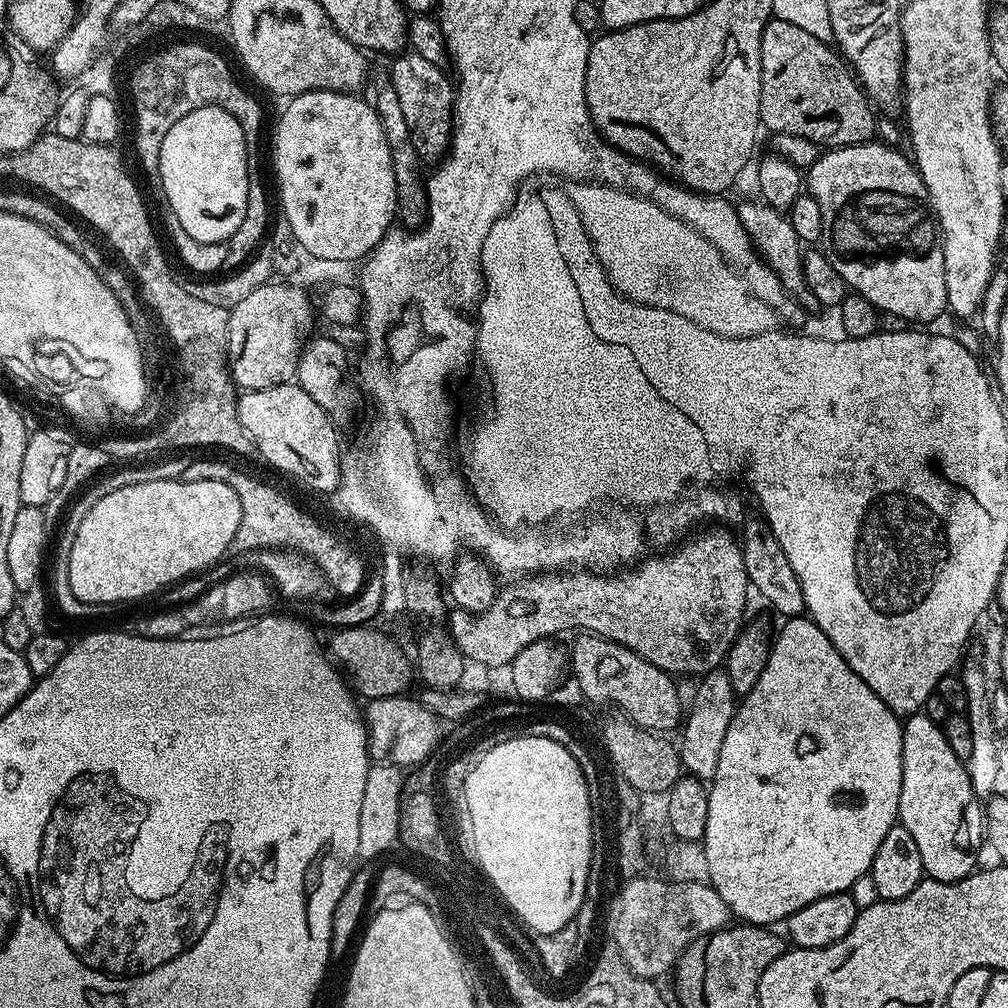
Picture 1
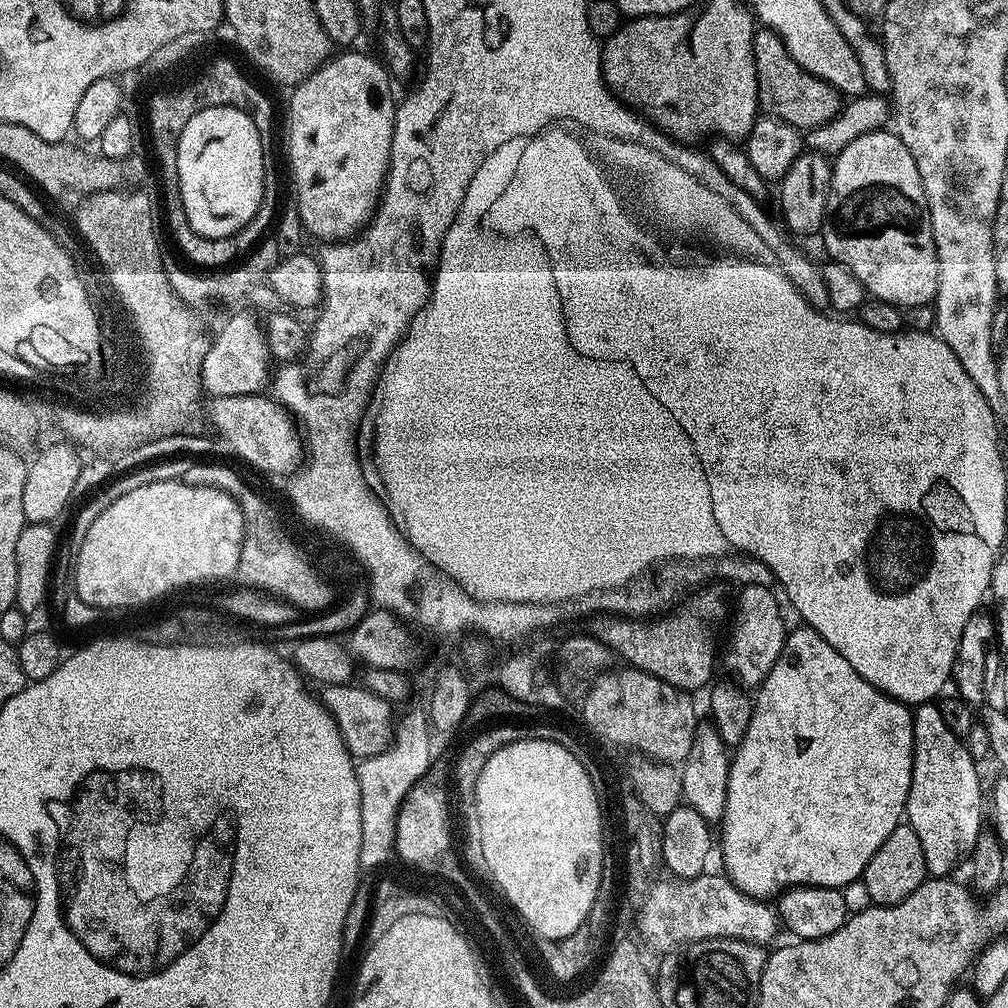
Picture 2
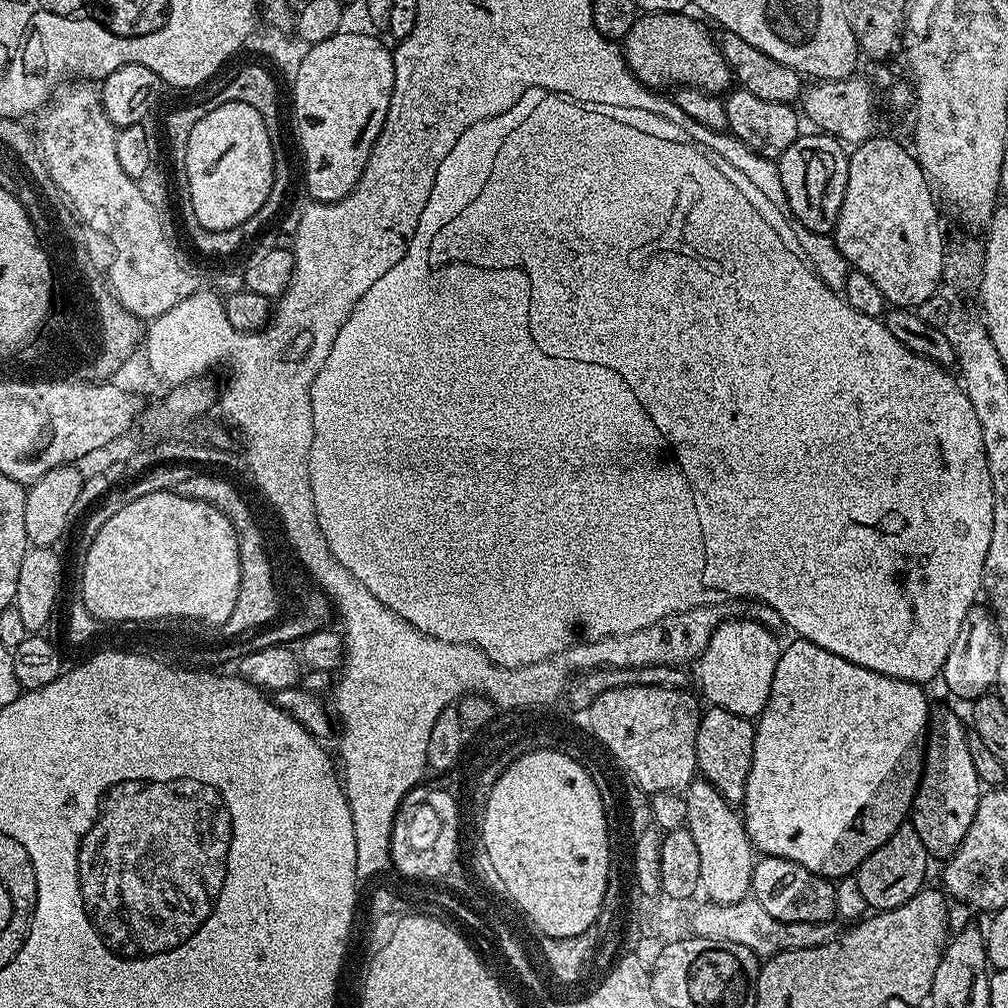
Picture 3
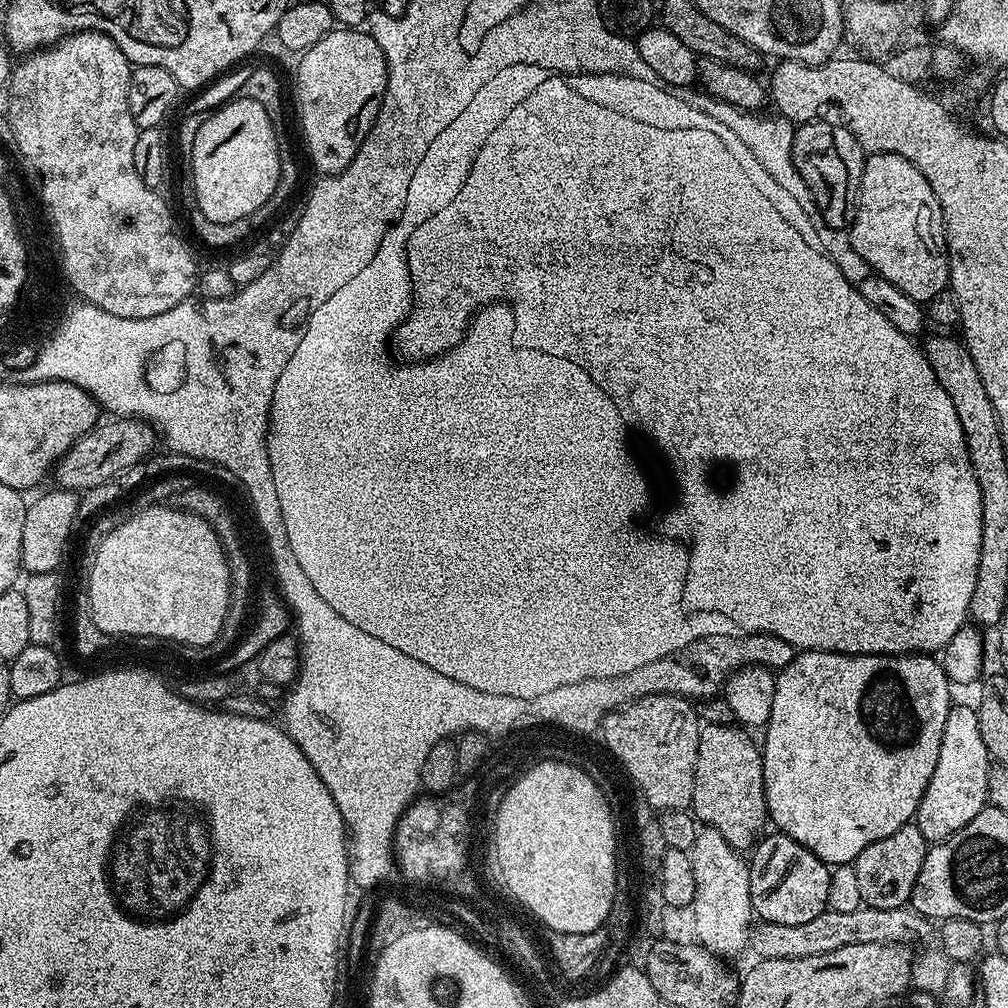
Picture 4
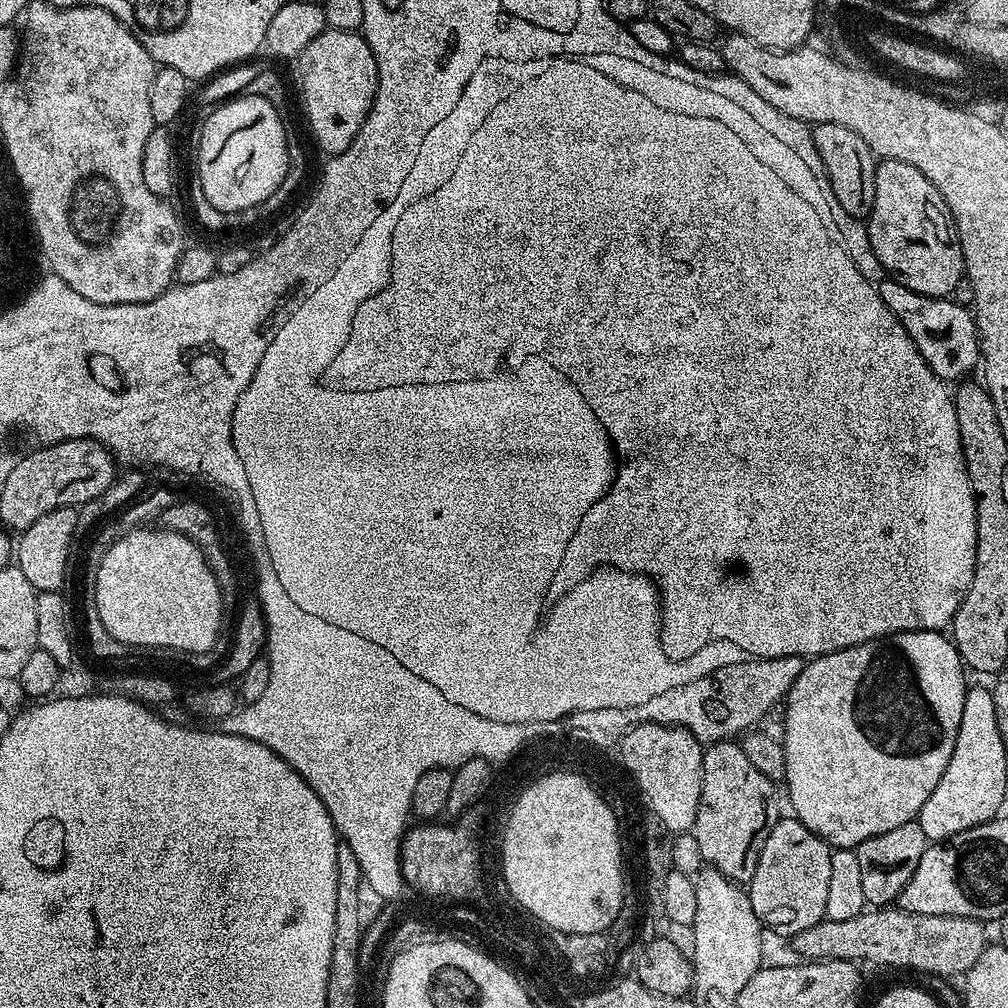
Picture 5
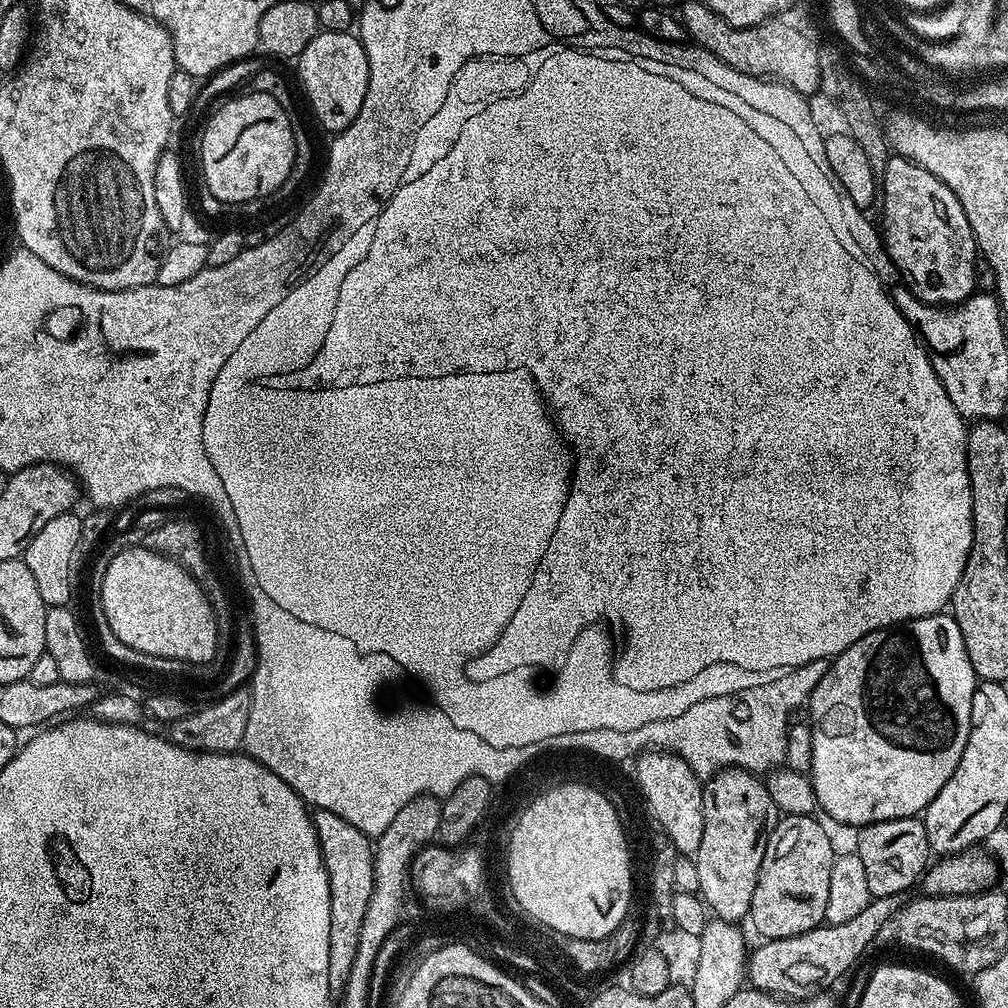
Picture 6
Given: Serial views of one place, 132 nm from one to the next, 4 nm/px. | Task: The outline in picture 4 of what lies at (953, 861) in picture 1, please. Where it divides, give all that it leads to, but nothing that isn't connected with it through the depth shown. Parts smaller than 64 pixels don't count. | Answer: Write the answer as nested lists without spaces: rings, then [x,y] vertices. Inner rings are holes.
[[[953,703],[946,714],[946,726],[942,730],[942,750],[938,750],[938,766],[934,766],[934,774],[930,774],[930,782],[926,786],[926,794],[922,794],[922,802],[916,811],[914,822],[918,830],[930,842],[939,842],[962,830],[988,804],[988,770],[990,757],[986,750],[986,742],[982,742],[982,730],[978,730],[978,714],[971,703]]]

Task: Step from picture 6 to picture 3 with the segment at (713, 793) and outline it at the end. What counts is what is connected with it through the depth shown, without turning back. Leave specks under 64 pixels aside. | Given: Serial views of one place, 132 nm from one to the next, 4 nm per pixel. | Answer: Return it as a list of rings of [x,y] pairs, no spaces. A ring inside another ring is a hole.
[[[708,706],[703,709],[696,739],[696,767],[699,775],[733,806],[743,805],[744,802],[746,778],[750,774],[750,762],[754,754],[755,733],[751,719],[736,716],[718,707]]]

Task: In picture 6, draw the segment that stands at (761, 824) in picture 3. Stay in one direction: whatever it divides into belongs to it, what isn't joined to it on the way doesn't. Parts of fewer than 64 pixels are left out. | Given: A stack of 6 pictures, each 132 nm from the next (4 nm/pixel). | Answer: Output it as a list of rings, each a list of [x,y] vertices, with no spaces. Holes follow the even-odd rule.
[[[951,614],[923,616],[917,620],[908,620],[905,624],[897,624],[895,628],[874,630],[858,638],[854,646],[847,648],[829,663],[826,674],[822,674],[822,682],[814,686],[810,697],[810,709],[812,708],[810,725],[813,734],[810,779],[819,811],[821,813],[824,811],[830,819],[837,820],[840,824],[853,824],[853,829],[856,830],[874,822],[886,822],[907,816],[919,817],[924,809],[930,806],[930,802],[934,802],[938,790],[942,790],[942,786],[950,782],[950,774],[954,774],[962,758],[962,750],[966,750],[966,738],[972,729],[970,710],[977,683],[978,677],[974,666],[970,666],[970,654],[966,654],[966,642],[962,642],[962,630],[958,630],[958,622]]]

